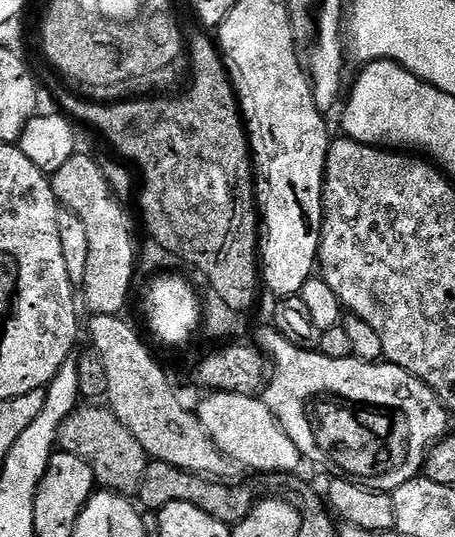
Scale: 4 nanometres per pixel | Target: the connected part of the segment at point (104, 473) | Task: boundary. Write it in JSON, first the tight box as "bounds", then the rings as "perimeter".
{"bounds":[60,406,148,496],"perimeter":[[[86,406],[70,413],[60,431],[60,446],[67,454],[80,456],[88,468],[92,468],[95,483],[101,489],[111,490],[123,496],[137,495],[140,480],[144,480],[144,468],[148,461],[144,448],[109,408]]]}

